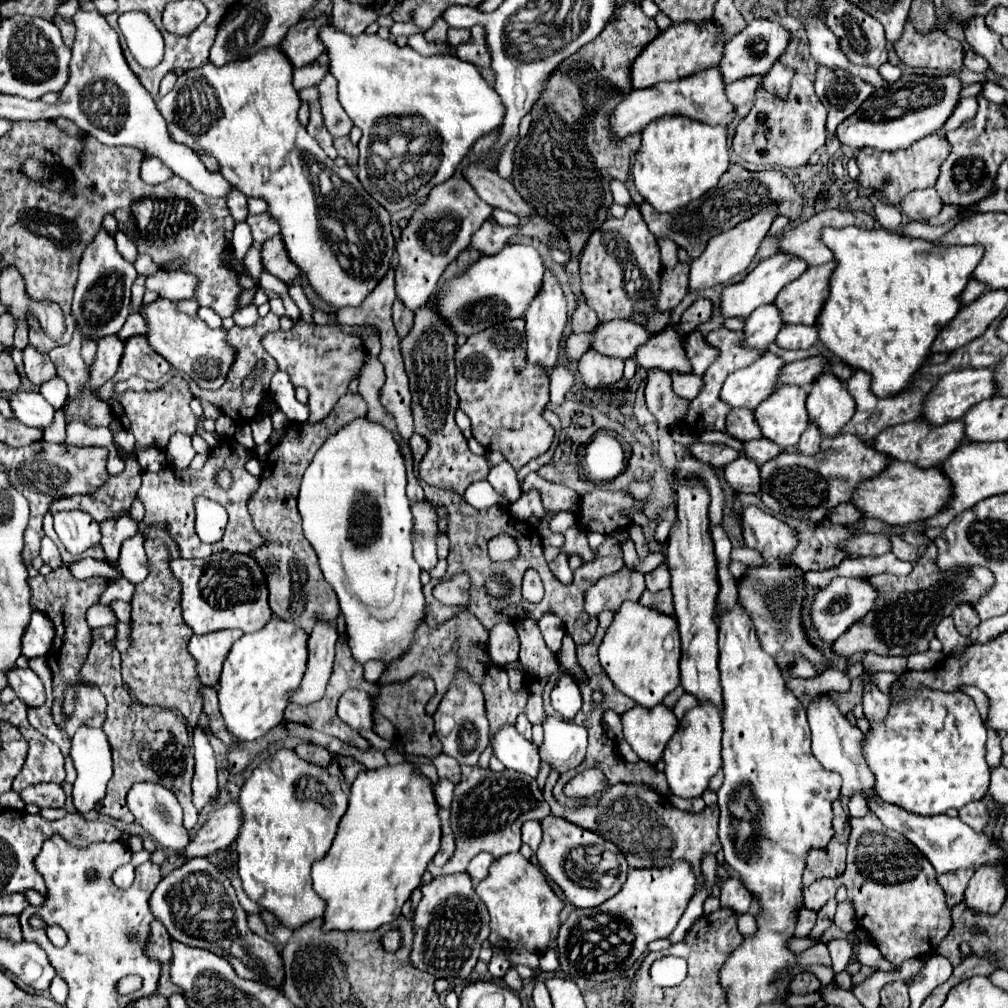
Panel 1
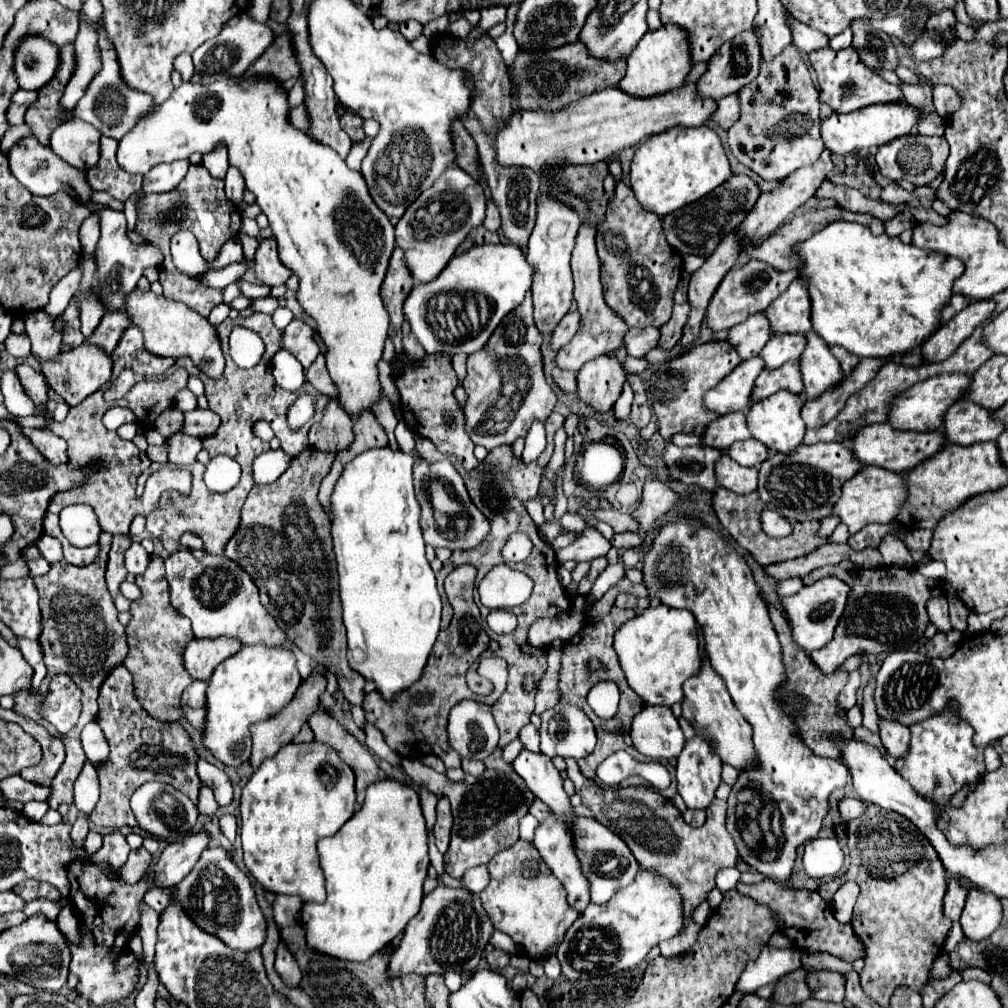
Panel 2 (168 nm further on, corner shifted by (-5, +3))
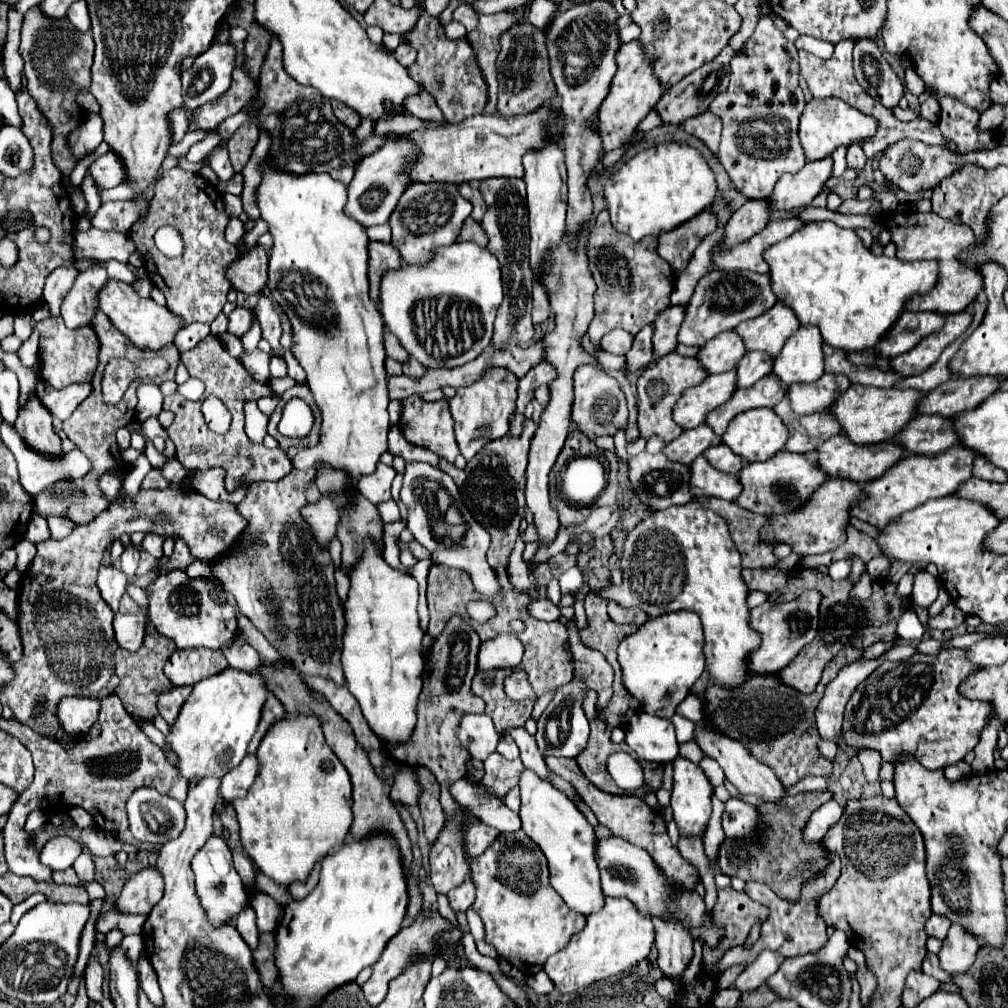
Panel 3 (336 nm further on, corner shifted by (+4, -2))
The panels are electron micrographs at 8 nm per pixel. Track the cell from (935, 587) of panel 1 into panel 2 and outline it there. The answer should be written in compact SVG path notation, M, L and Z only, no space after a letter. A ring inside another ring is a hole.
M823 567L815 571L813 581L823 575L837 575L849 583L853 589L849 605L835 629L835 637L825 649L813 651L811 659L823 673L833 673L851 655L877 655L895 653L907 649L919 649L919 639L923 637L929 621L927 601L931 599L931 585L921 579L917 571L905 567L877 567L877 569L851 569L843 571L839 567Z

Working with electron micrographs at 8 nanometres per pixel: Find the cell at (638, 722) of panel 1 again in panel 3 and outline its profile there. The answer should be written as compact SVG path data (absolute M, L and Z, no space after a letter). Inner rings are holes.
M638 712L630 718L626 728L626 744L640 760L646 762L666 764L678 756L674 724L646 712Z

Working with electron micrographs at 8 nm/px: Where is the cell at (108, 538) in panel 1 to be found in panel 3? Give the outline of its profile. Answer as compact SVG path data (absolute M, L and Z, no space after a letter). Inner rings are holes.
M102 566L98 572L98 590L108 606L118 612L118 602L126 592L126 574L114 566Z

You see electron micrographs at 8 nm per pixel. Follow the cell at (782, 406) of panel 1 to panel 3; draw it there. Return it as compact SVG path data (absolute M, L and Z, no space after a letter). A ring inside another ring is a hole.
M752 408L738 414L722 442L746 462L766 462L784 448L788 428L772 408Z

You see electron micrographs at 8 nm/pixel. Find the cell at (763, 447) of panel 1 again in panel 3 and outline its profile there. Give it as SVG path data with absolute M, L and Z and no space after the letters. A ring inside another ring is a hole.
M718 444L718 446L712 446L712 448L704 450L702 456L708 458L708 462L716 470L722 470L726 474L736 474L744 466L744 460L736 458L736 454L732 454L732 450L728 450L728 446L724 446L724 444Z

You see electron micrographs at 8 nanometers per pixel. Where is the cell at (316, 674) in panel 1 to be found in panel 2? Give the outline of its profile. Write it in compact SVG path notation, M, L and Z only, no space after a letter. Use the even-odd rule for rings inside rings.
M311 673L305 681L301 681L301 685L297 687L293 699L283 707L281 713L277 713L269 721L261 721L259 725L253 725L253 753L251 753L249 761L251 761L251 765L255 769L261 765L261 761L265 757L271 757L283 745L287 745L287 743L293 741L293 737L301 731L301 727L309 721L309 717L319 707L319 697L325 693L325 689L327 689L327 673Z

